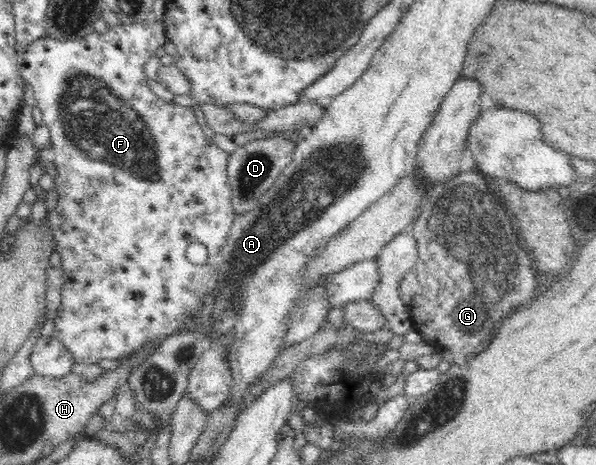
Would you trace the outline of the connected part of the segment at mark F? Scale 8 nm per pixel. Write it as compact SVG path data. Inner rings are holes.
M150 19L149 21L141 21L133 25L120 24L119 26L109 27L109 29L104 33L94 31L84 40L61 41L45 35L30 42L28 48L23 50L19 55L20 74L22 75L24 81L29 83L29 85L31 85L31 89L33 89L33 97L35 98L36 106L41 110L43 123L50 129L50 148L53 148L53 151L55 152L54 167L57 170L57 175L56 178L54 178L54 191L58 193L58 204L47 214L46 221L48 221L48 225L50 225L50 229L52 230L52 235L57 243L57 249L61 256L61 265L66 280L62 285L62 302L60 307L57 309L57 316L54 319L54 329L52 335L63 343L63 346L67 349L67 351L69 351L74 363L99 364L99 361L103 361L103 359L119 359L121 357L127 357L129 355L139 353L150 342L163 340L166 336L175 333L175 331L179 331L179 329L183 327L185 319L189 319L191 315L199 315L204 307L204 298L212 288L211 277L215 275L213 267L217 265L217 260L222 259L220 249L225 245L225 238L228 236L229 228L231 227L234 217L236 216L235 208L233 208L231 201L231 187L227 184L227 165L230 159L230 154L225 153L225 151L222 151L217 146L211 146L209 139L205 137L203 131L201 130L201 124L197 122L197 117L193 111L193 106L182 106L181 104L176 104L173 101L164 101L149 88L148 77L144 72L145 63L147 63L149 58L157 54L157 49L159 49L159 47L163 47L166 41L167 36L165 26L163 26L161 22L155 22ZM191 243L203 243L203 245L207 247L208 260L206 261L206 264L197 265L189 261L187 256L185 256L185 250L189 247L189 245L191 245Z

